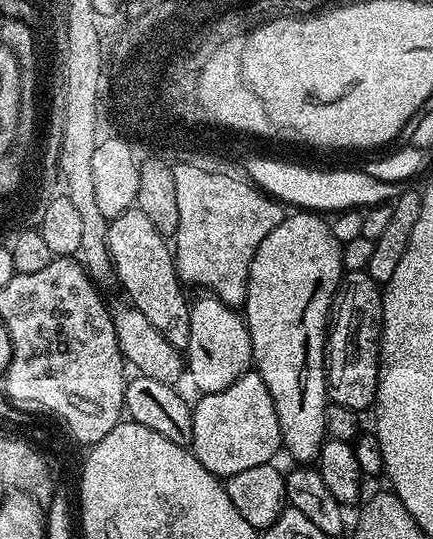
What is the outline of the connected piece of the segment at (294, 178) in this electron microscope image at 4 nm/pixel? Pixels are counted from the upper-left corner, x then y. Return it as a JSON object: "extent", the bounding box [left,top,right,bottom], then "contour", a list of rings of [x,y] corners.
{"extent":[256,156,399,211],"contour":[[[272,156],[260,158],[261,179],[256,188],[262,193],[284,203],[289,207],[300,207],[305,211],[325,211],[321,209],[355,209],[358,207],[372,207],[396,198],[399,185],[396,181],[387,181],[380,176],[372,177],[369,173],[360,173],[357,169],[333,169],[324,173],[321,169],[308,169],[305,165],[292,165],[289,161],[272,161]]]}

